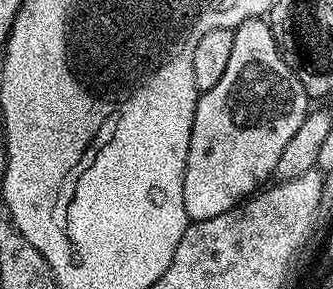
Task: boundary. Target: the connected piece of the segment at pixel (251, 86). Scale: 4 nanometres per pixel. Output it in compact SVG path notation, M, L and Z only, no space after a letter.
M264 18L248 19L237 27L232 28L233 44L231 45L231 58L227 60L227 70L223 72L223 77L219 77L219 85L211 89L200 92L193 118L193 128L191 129L191 145L187 153L187 165L185 166L185 176L183 177L183 209L190 220L210 219L219 217L219 213L227 213L238 203L249 198L266 182L268 175L272 176L279 165L279 153L283 153L283 148L287 146L287 141L291 141L291 136L299 130L299 125L303 125L306 115L311 110L311 100L309 94L299 85L293 70L283 61L283 57L277 52L277 42L271 33L268 22Z

